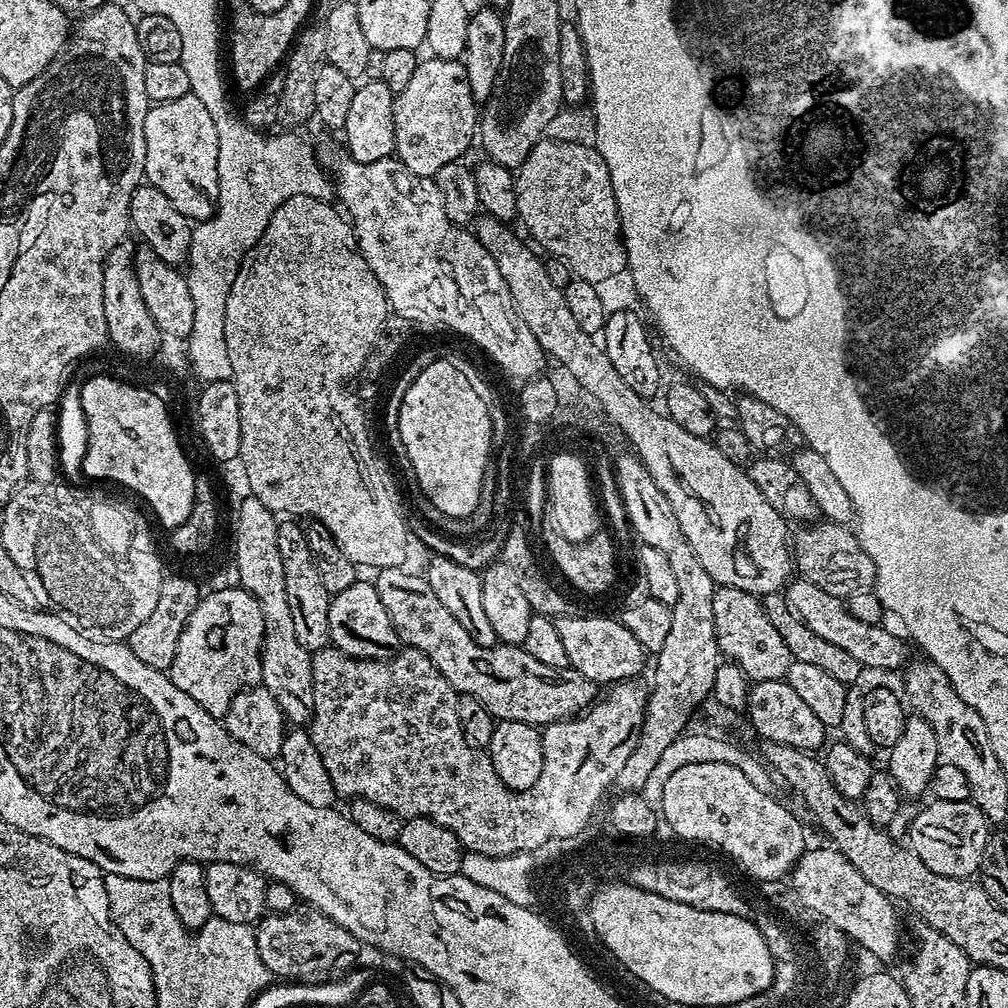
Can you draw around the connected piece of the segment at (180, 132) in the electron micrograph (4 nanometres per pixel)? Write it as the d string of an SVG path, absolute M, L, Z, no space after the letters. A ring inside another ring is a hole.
M194 95L174 98L174 102L152 104L146 114L144 127L146 138L146 166L144 167L144 180L154 185L181 214L193 222L211 220L216 212L218 202L218 130L214 130L214 118L210 118L210 110L198 102Z

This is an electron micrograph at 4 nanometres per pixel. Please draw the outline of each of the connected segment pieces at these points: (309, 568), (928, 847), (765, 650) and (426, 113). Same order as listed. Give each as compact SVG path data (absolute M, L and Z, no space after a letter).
M284 518L277 523L278 554L282 554L282 574L286 574L286 599L290 602L290 615L294 618L294 632L298 642L310 653L319 652L330 644L330 594L326 586L322 586L322 578L318 578L318 566L314 562L314 554L308 545L308 539L295 519Z
M933 799L932 804L924 804L908 829L907 839L913 852L922 858L934 874L946 874L950 878L972 878L979 873L982 850L990 835L988 819L971 800L962 802L942 802Z
M717 587L714 594L714 634L721 657L737 664L749 681L785 679L793 659L786 642L766 618L764 601L757 593L737 588Z
M432 56L417 63L414 75L401 92L395 93L394 142L395 159L400 160L414 174L434 177L447 163L459 161L478 136L478 101L470 94L470 78L466 78L466 66L459 60L443 60Z

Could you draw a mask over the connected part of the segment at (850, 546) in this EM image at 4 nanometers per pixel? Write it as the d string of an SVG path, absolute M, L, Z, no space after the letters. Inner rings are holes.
M812 522L790 540L790 551L794 568L803 579L814 586L822 586L826 594L834 594L846 598L854 594L854 590L872 588L876 582L876 567L870 562L870 554L862 550L860 539L855 531L846 524L831 522Z

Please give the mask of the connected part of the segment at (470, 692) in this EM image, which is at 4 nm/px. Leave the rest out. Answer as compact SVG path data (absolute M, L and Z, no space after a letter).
M404 566L379 569L374 576L378 598L382 598L386 614L390 614L397 637L407 647L426 654L457 694L478 698L497 721L513 720L537 726L579 717L584 709L592 707L598 696L598 686L593 680L587 680L570 667L546 666L546 662L538 662L522 646L502 643L495 648L478 646L458 618L442 606L438 594L430 590L430 582L408 570Z

